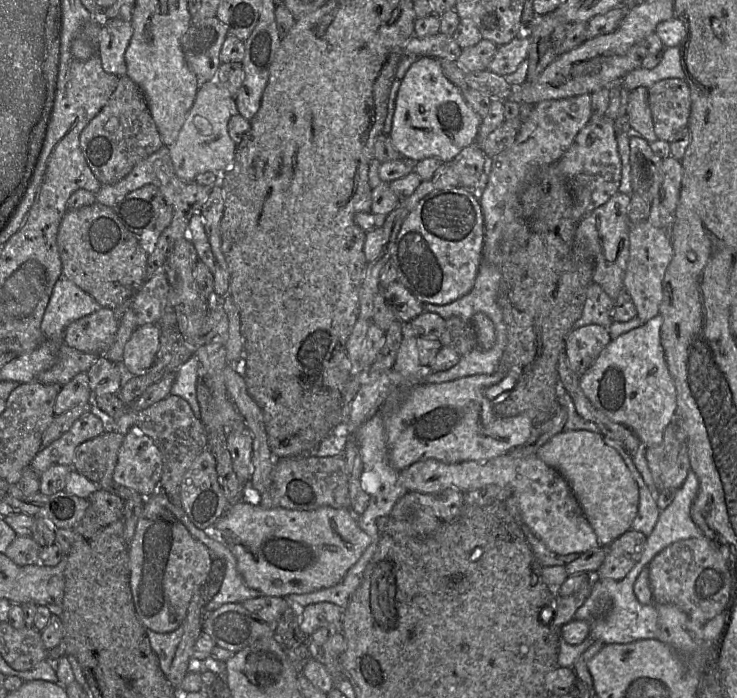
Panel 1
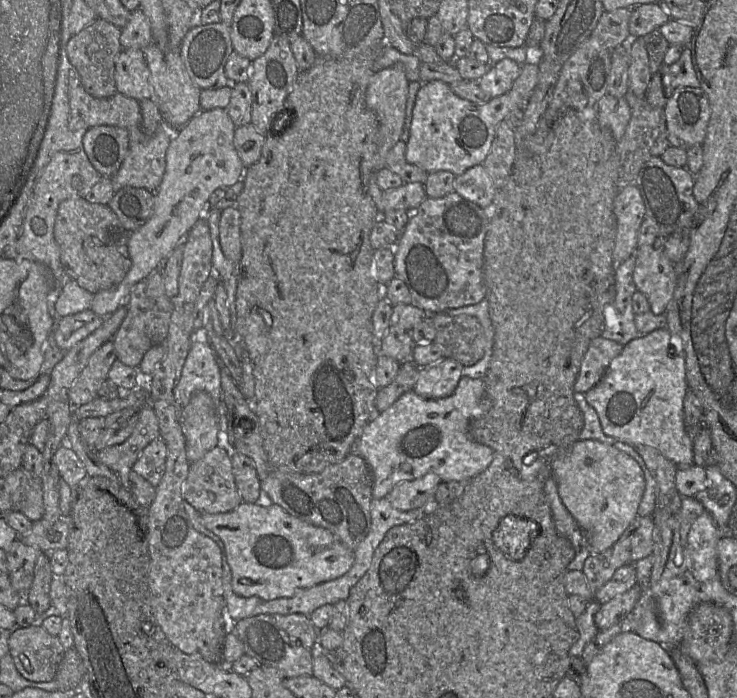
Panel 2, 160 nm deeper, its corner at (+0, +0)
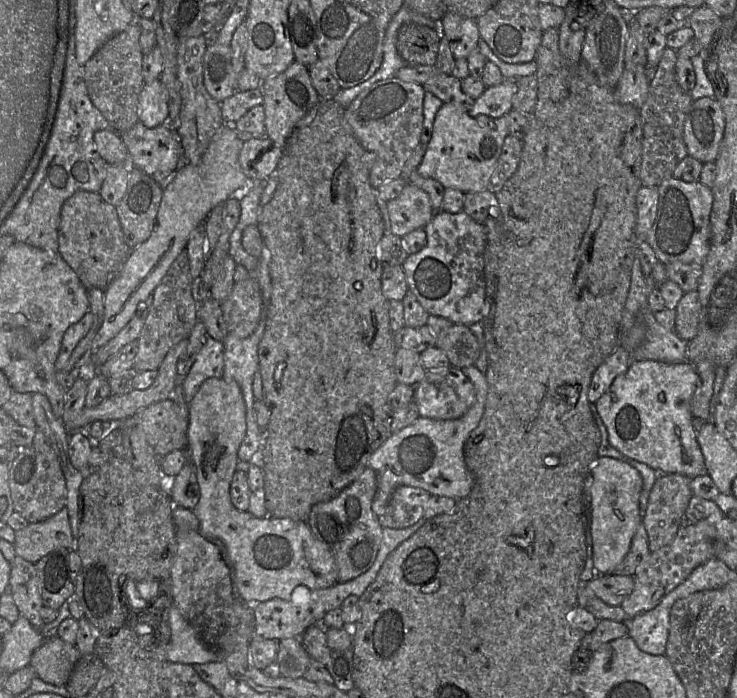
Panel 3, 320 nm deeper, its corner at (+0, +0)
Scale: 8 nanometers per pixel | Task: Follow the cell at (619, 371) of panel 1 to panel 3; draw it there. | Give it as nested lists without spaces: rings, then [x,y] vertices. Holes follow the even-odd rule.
[[[632,360],[628,370],[617,376],[595,403],[608,431],[609,442],[624,455],[645,463],[659,474],[680,474],[690,478],[708,474],[703,453],[693,426],[692,397],[697,373],[690,361],[666,363],[655,360]]]

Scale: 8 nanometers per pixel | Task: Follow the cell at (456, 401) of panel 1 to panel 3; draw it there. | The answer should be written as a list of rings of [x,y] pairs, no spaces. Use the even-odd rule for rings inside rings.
[[[475,364],[462,370],[474,385],[476,392],[475,403],[462,417],[439,420],[420,416],[412,424],[397,433],[392,433],[371,455],[369,467],[377,476],[372,510],[378,517],[386,513],[391,496],[398,486],[417,487],[431,495],[447,496],[455,500],[466,497],[472,490],[474,477],[465,463],[464,446],[483,415],[488,382],[486,373],[483,374]]]

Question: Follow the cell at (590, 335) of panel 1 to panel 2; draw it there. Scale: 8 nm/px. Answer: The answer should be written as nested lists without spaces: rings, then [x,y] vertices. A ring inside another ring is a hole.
[[[594,338],[584,355],[577,376],[574,391],[586,393],[593,388],[604,376],[611,361],[623,350],[620,343],[604,338]]]

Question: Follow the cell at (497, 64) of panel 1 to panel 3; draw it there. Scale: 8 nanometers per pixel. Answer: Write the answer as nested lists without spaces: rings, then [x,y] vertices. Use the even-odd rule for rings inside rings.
[[[504,79],[498,85],[486,87],[482,95],[475,100],[469,114],[472,117],[486,115],[492,118],[507,115],[513,109],[516,92],[516,80]]]

